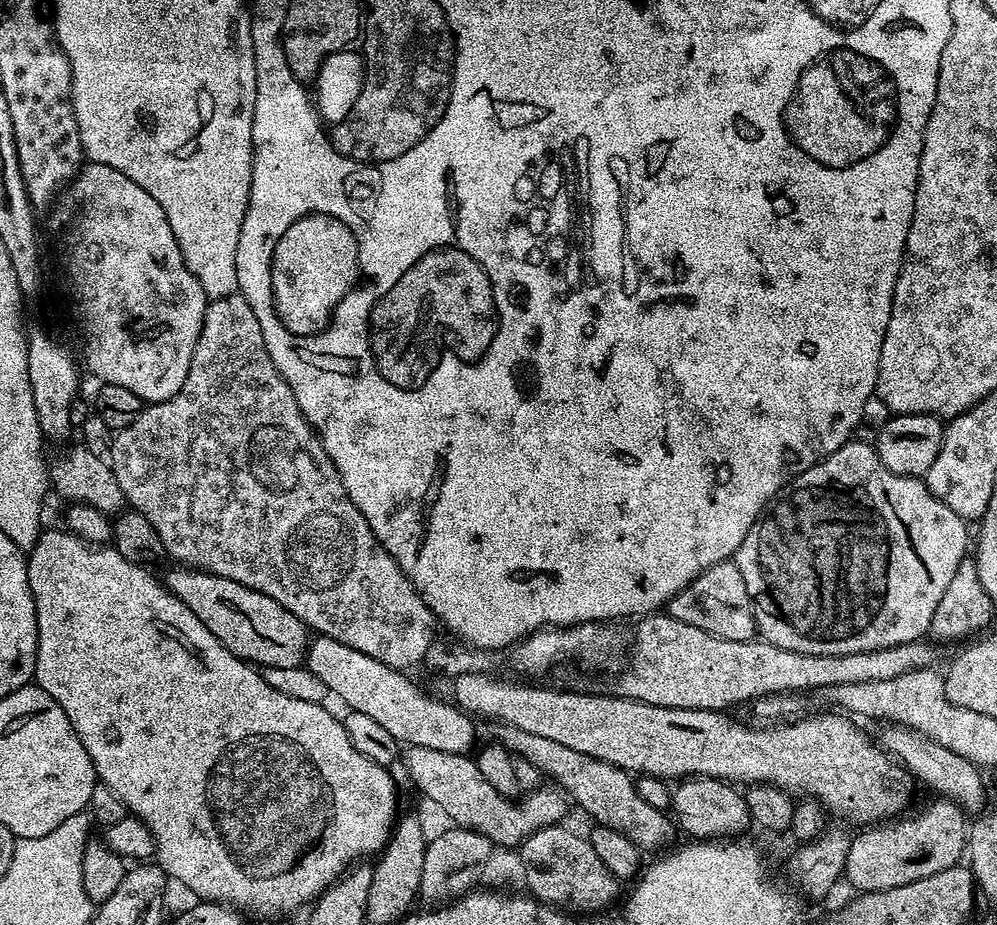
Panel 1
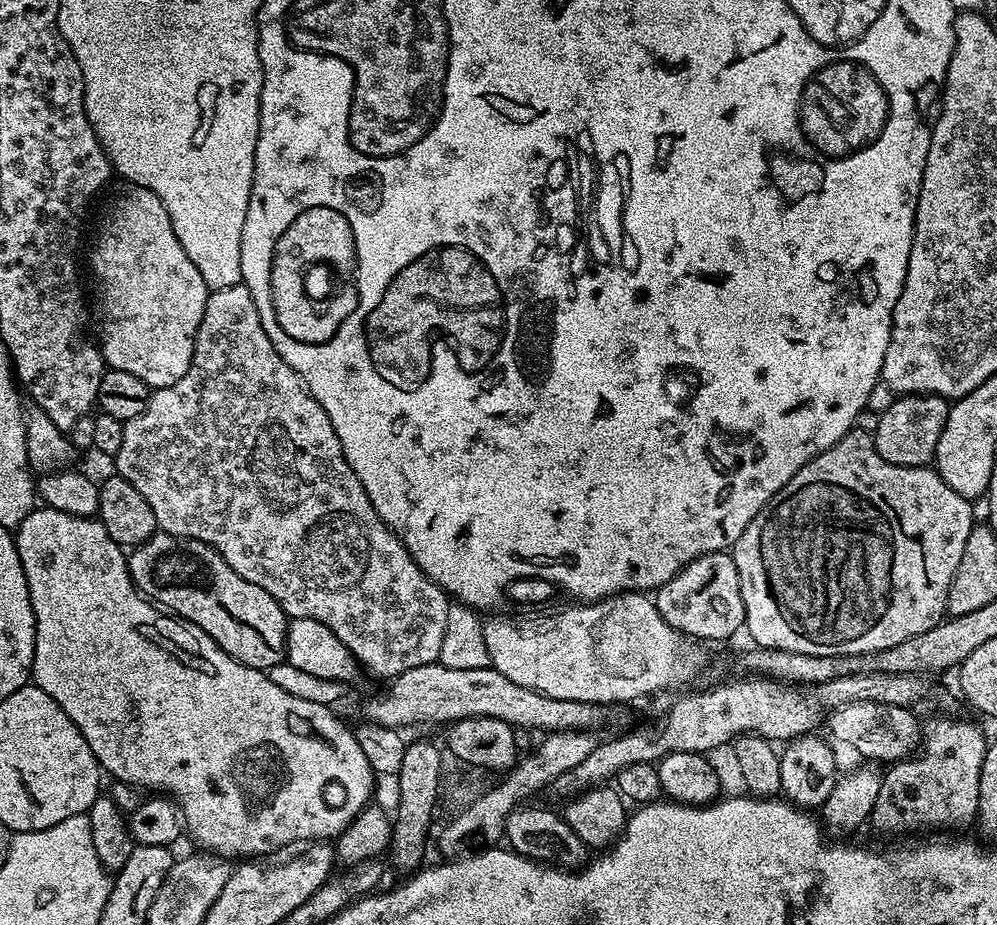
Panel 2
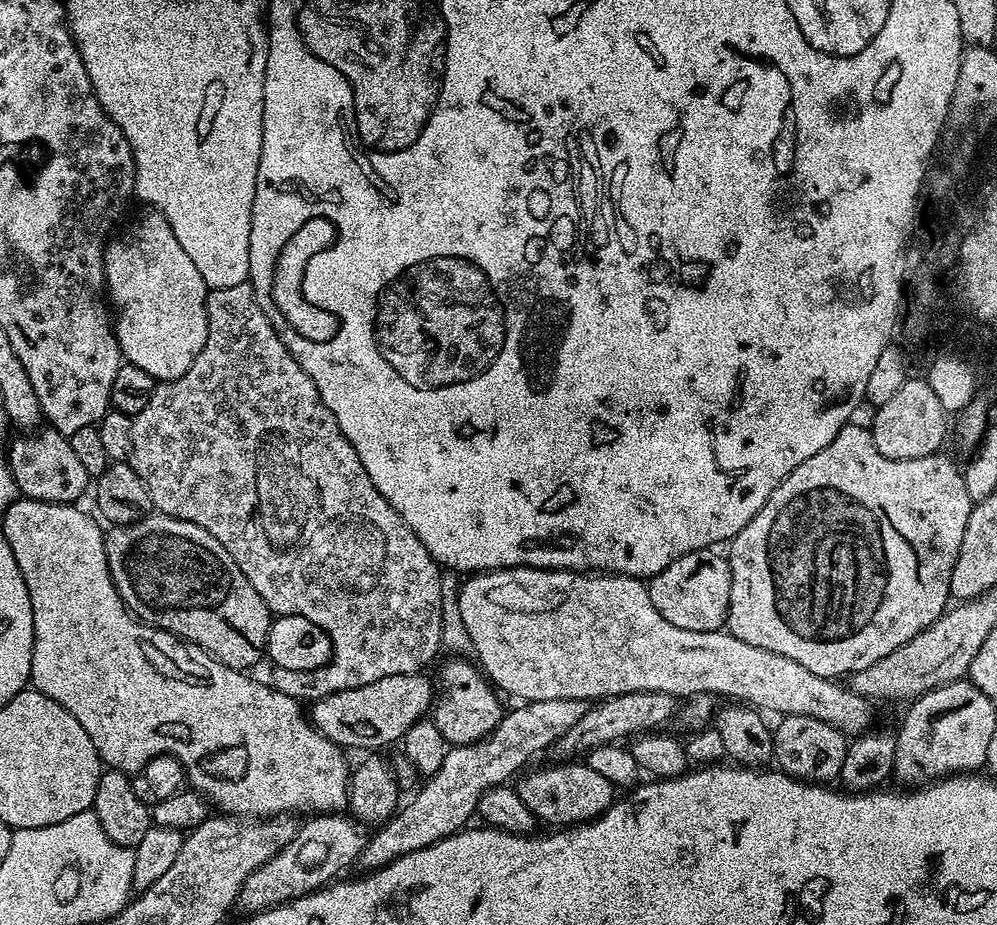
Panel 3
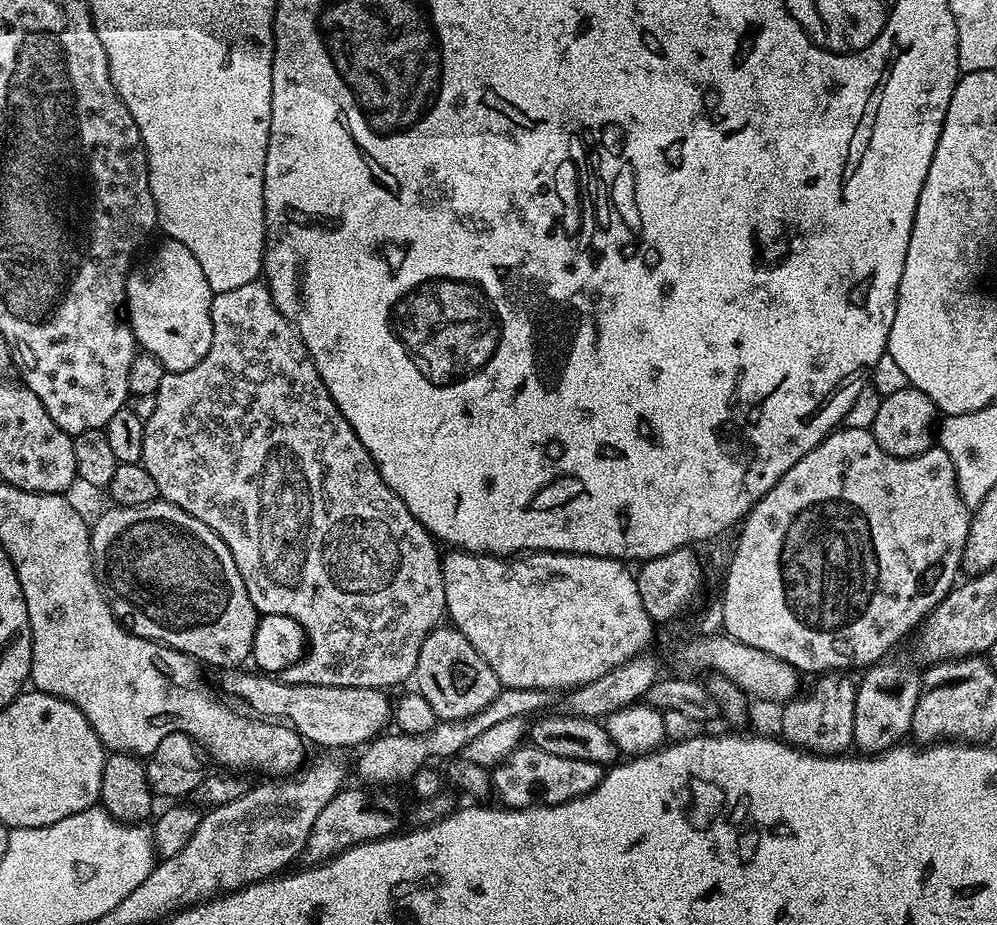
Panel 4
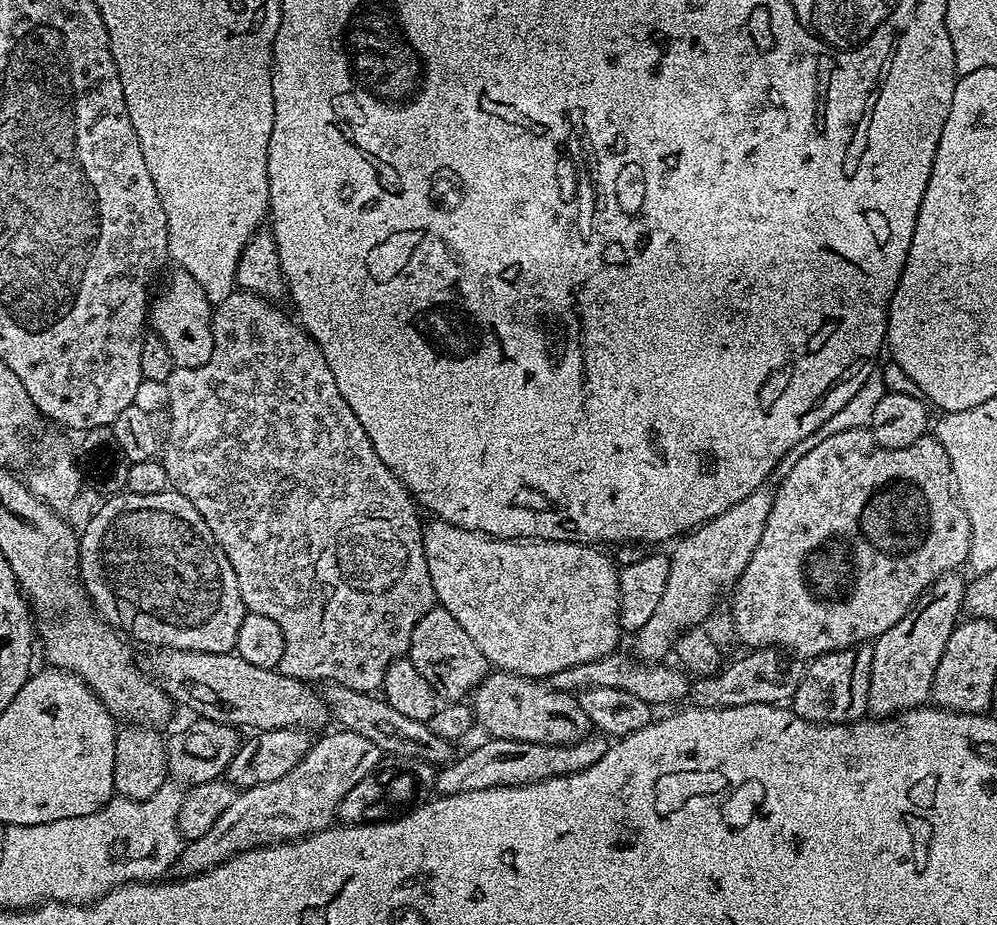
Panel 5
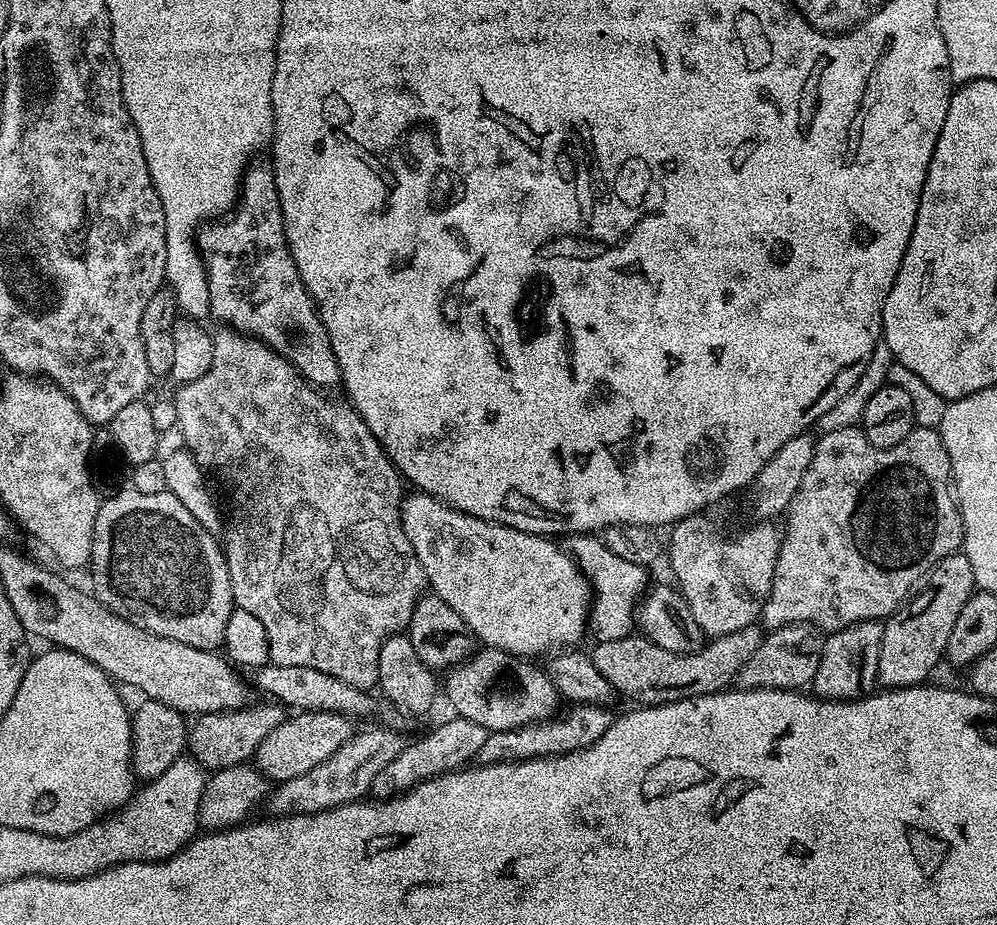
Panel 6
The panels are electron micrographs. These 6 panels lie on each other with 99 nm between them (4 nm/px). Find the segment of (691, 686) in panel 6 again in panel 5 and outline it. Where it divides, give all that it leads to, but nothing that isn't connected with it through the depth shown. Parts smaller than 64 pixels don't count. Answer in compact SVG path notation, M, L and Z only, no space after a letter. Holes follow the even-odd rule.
M613 654L603 656L594 662L588 662L582 666L574 666L570 670L562 670L558 674L547 677L546 682L550 690L559 692L571 692L579 694L587 688L617 688L626 690L626 694L635 694L642 698L642 702L653 706L659 704L679 705L680 699L687 697L690 692L690 676L687 671L679 667L671 668L668 662L647 662L638 659L635 655L620 656Z

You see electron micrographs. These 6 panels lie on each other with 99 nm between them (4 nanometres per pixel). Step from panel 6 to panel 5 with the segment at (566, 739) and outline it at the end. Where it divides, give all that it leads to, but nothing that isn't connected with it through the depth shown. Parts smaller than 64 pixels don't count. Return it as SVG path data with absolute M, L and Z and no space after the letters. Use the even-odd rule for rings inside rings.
M593 734L570 746L546 746L538 742L491 738L485 741L485 744L470 749L461 760L455 759L437 771L434 785L436 796L457 796L470 790L517 788L523 784L537 784L555 776L569 776L594 766L594 762L598 762L610 746L609 737L603 734Z

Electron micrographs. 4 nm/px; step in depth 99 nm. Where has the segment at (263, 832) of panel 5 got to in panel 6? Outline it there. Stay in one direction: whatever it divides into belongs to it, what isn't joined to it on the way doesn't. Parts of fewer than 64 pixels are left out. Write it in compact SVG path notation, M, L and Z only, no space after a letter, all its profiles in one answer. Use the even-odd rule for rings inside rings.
M376 728L373 732L357 731L326 762L318 762L314 770L306 770L302 778L290 778L281 780L271 789L266 800L266 808L269 808L273 817L278 816L306 816L310 812L328 812L331 808L337 808L343 804L351 804L353 800L359 800L369 795L374 777L383 770L385 766L390 766L398 754L402 754L406 743L406 737L400 732L395 732L392 728Z

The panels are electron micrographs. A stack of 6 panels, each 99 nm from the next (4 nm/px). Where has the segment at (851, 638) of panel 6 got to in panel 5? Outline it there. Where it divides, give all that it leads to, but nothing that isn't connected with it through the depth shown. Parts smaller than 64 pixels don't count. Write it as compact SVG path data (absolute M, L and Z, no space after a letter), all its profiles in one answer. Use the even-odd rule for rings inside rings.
M857 644L854 648L843 648L815 657L805 667L802 686L790 701L790 707L803 720L814 720L826 724L853 724L855 720L865 719L868 712L870 694L870 666L872 665L872 644Z

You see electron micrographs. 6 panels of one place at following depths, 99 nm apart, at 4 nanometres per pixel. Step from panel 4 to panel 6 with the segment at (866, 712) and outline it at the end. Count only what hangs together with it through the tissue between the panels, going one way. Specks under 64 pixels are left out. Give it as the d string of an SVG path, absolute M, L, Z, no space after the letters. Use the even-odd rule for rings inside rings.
M957 550L939 560L928 573L919 591L883 621L884 633L882 651L878 653L877 681L885 689L909 688L925 683L931 677L928 675L935 670L936 663L945 659L950 630L954 630L958 613L975 591L977 587L974 570L970 566L970 558L966 558L963 551Z

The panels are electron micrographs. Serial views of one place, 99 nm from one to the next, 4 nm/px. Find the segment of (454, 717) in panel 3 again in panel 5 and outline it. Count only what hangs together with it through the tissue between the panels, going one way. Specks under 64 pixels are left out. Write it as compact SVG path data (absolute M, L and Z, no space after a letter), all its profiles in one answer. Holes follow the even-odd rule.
M439 606L429 610L414 628L407 659L412 661L422 678L430 682L437 697L448 702L460 702L471 697L476 687L490 674L488 660L482 650L478 650L474 638L470 638L470 634L458 626L458 618L454 618L454 614Z

